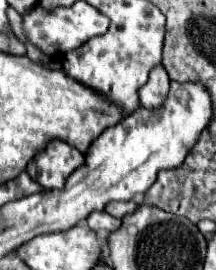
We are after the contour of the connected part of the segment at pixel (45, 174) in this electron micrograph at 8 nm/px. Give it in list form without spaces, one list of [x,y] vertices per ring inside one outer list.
[[[54,141],[28,163],[26,171],[42,189],[60,189],[82,163],[84,155],[76,147]]]

